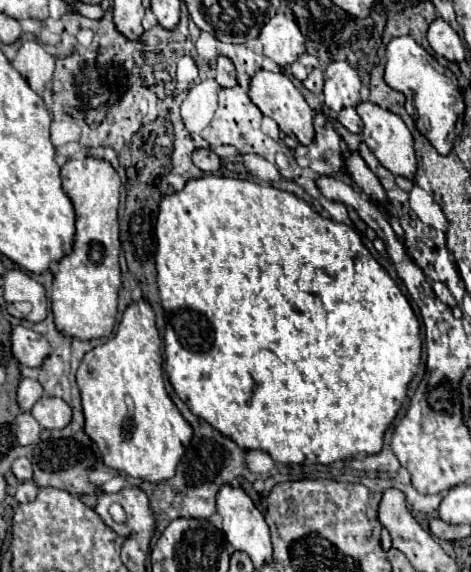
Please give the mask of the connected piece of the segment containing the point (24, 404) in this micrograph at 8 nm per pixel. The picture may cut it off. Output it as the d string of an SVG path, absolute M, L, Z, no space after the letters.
M30 378L20 380L18 392L16 392L20 410L30 410L42 394L44 394L44 388L40 388L40 384L36 384L36 380L30 380Z

